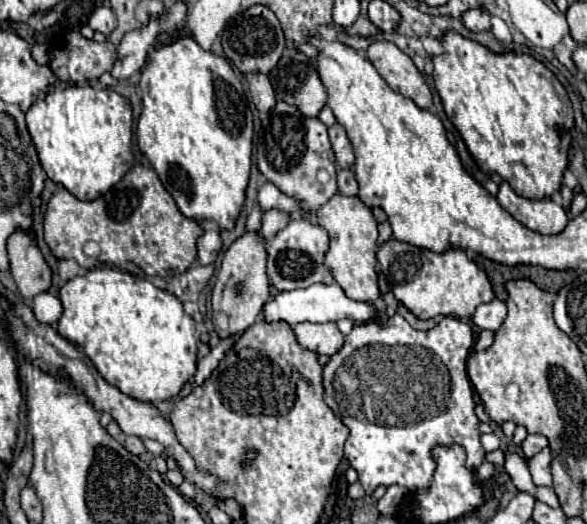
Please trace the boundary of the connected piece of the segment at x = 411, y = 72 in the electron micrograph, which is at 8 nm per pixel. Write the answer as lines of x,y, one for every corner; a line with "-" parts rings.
373,42
367,48
367,58
395,92
411,98
419,108
431,106
431,92
427,82
423,80
411,58
393,42

